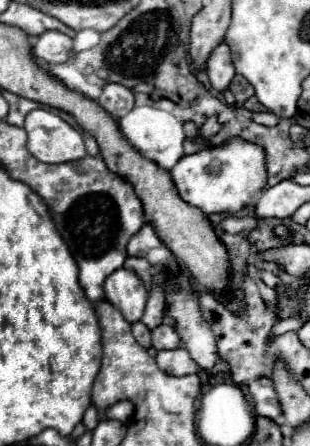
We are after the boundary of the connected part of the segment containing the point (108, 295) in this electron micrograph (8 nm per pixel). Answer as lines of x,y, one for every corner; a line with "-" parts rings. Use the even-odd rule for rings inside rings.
121,267
105,281
105,299
109,299
129,323
141,319
147,297
149,293
133,269

